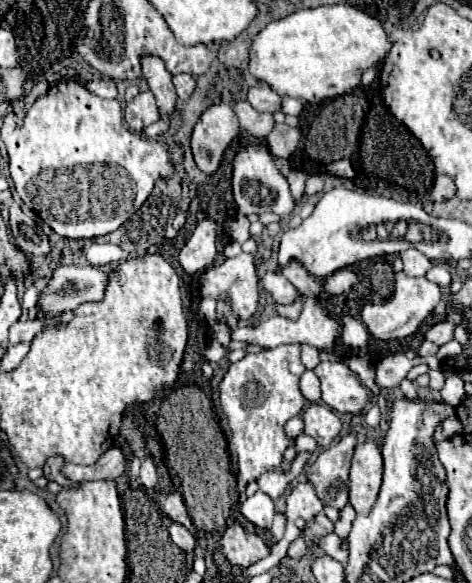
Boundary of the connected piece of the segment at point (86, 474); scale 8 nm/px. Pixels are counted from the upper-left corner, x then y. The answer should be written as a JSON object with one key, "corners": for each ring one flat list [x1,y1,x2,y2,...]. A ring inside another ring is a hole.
{"corners":[[110,448,108,452,104,452,96,464,90,466,76,466,76,464,64,464,62,466,62,474,70,480,116,480,118,476,122,476,122,472,126,470,126,462,124,462,124,454,120,448]]}

